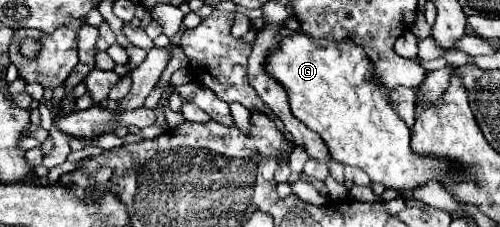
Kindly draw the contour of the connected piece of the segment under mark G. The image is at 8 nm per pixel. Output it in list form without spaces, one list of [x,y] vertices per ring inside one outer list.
[[[292,32],[282,36],[278,50],[272,48],[266,56],[264,70],[288,92],[288,102],[292,114],[302,120],[310,130],[318,132],[324,144],[330,150],[330,156],[336,162],[350,164],[362,168],[372,182],[380,182],[388,188],[416,188],[430,180],[436,180],[448,172],[446,160],[436,160],[430,156],[414,156],[410,150],[410,130],[404,120],[394,112],[390,100],[386,98],[386,88],[372,82],[374,70],[370,68],[370,58],[366,56],[364,48],[354,44],[350,38],[342,40],[326,40],[314,38],[306,32]]]

